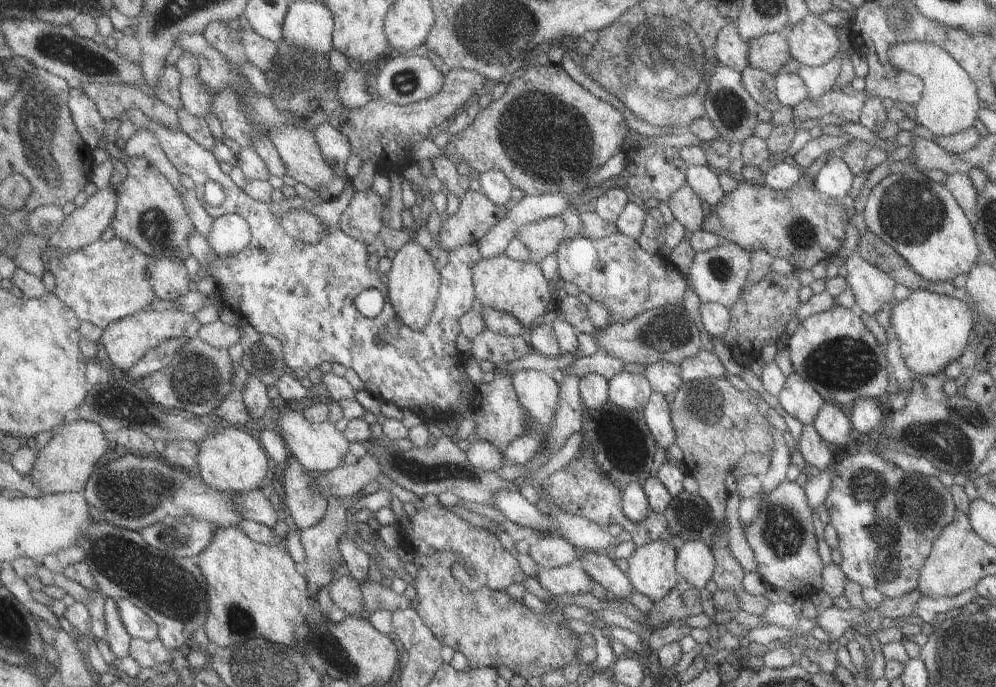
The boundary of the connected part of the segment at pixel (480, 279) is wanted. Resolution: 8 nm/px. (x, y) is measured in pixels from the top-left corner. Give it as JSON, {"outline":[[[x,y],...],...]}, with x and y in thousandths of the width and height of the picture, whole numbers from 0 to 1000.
{"outline":[[[508,370],[480,378],[475,392],[475,415],[478,416],[479,441],[514,457],[528,479],[531,479],[538,463],[542,463],[556,448],[559,438],[540,384],[512,378]]]}

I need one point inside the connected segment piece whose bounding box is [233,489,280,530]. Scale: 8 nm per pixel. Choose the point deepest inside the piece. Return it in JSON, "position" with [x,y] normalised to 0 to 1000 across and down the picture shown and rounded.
{"position":[256,737]}

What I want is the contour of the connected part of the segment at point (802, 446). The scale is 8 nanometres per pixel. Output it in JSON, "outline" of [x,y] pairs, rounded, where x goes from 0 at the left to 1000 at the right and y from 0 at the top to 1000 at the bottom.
{"outline":[[[807,619],[805,635],[801,640],[801,655],[812,683],[827,684],[841,662],[838,655],[821,633],[815,619]]]}

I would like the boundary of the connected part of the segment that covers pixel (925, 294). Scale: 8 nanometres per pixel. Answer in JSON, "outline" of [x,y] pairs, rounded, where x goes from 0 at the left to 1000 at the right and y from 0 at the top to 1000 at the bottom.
{"outline":[[[918,419],[908,437],[900,437],[894,472],[904,499],[904,515],[916,546],[938,546],[963,524],[979,476],[976,451],[962,434]]]}

